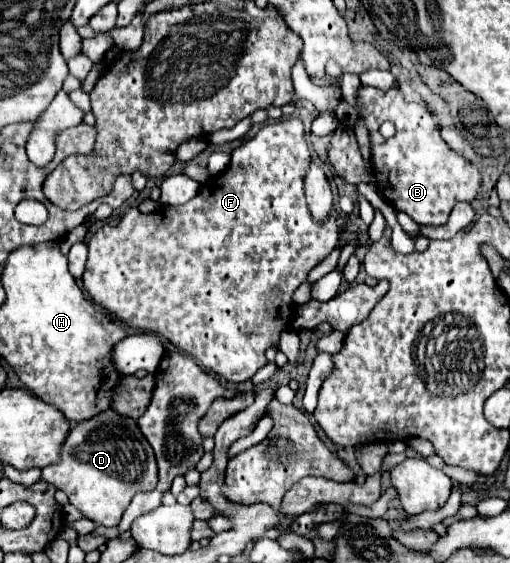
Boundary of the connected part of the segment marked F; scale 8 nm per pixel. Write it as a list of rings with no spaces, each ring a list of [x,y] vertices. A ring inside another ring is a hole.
[[[284,117],[272,125],[260,127],[260,131],[252,137],[242,141],[234,151],[232,151],[232,161],[228,169],[220,175],[210,177],[198,191],[198,195],[178,207],[158,207],[154,213],[140,213],[136,207],[132,207],[120,221],[118,225],[104,225],[100,227],[92,239],[88,241],[88,263],[86,271],[82,275],[84,287],[92,301],[96,305],[102,305],[110,315],[118,317],[122,323],[126,323],[132,329],[140,329],[142,333],[154,333],[164,339],[168,339],[178,351],[190,355],[196,359],[202,367],[214,371],[216,375],[224,377],[226,381],[240,383],[252,379],[252,375],[268,363],[264,351],[272,345],[278,345],[280,333],[290,327],[292,315],[294,315],[294,303],[292,295],[308,279],[308,273],[338,245],[342,227],[338,225],[336,219],[326,219],[322,223],[316,223],[308,211],[306,199],[304,199],[304,185],[302,179],[306,175],[306,167],[310,163],[310,151],[306,145],[304,137],[304,125],[298,117]]]

